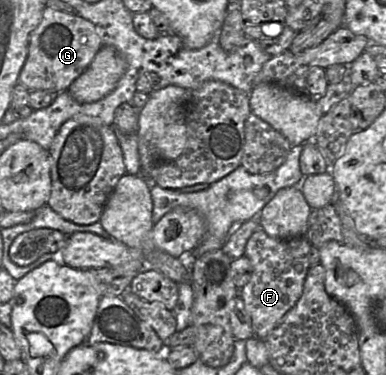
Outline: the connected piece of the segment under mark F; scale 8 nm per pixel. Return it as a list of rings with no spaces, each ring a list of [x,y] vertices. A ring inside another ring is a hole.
[[[261,227],[248,239],[244,255],[250,260],[252,274],[248,283],[239,291],[239,296],[251,317],[254,337],[265,339],[301,297],[311,266],[310,247],[306,236],[277,239],[269,236]]]

